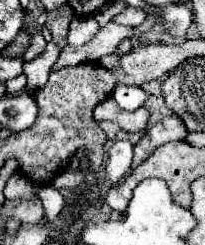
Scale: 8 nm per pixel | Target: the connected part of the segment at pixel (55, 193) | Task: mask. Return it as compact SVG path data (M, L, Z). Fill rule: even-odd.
M53 186L43 188L39 194L41 194L41 200L43 200L43 204L45 204L45 218L47 218L47 220L55 220L55 218L59 216L61 208L65 206L63 194L61 194L57 188L53 188Z

